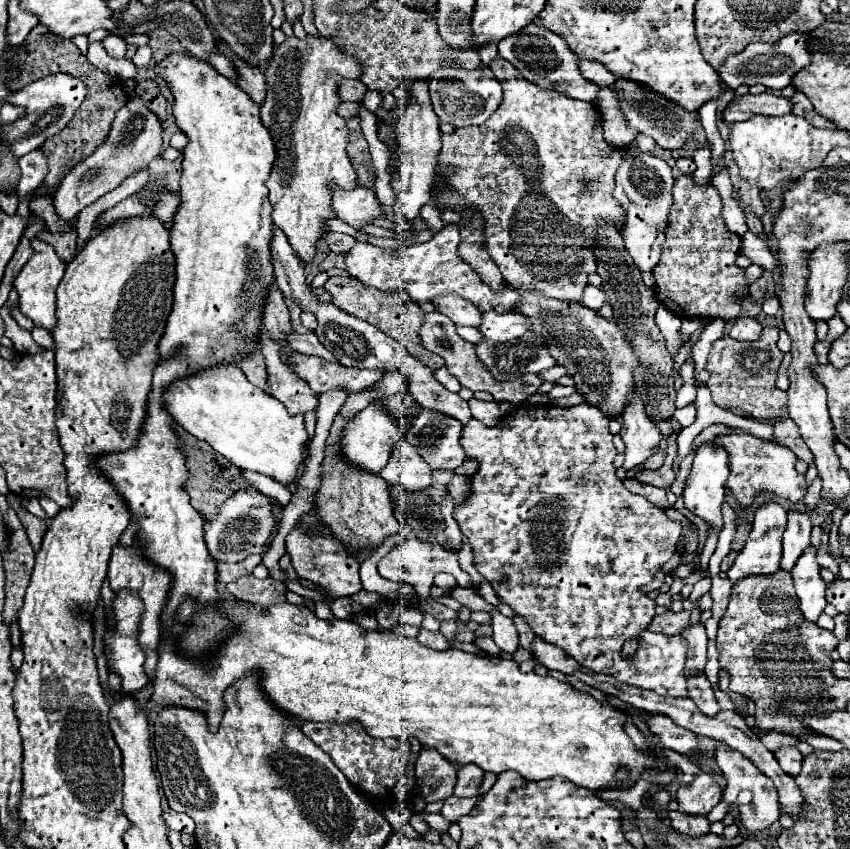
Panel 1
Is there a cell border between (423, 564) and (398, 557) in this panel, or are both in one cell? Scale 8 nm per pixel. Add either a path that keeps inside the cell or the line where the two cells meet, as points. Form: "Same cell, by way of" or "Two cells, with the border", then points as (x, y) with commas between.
Same cell, by way of (411, 558)

